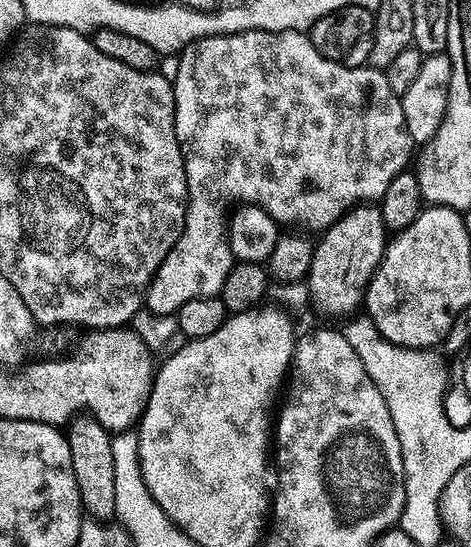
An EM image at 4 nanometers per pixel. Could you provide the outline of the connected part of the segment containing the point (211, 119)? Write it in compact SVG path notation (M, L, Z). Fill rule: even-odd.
M246 30L240 34L214 34L189 43L178 55L177 61L179 61L179 67L176 68L175 74L173 73L175 131L183 153L187 177L187 215L177 244L173 244L169 256L165 256L161 268L157 268L151 285L147 287L145 306L148 310L158 314L175 314L181 308L181 304L189 300L214 298L222 291L225 276L229 276L233 265L227 228L229 211L236 204L261 208L283 228L300 226L303 229L300 231L303 232L311 232L307 230L322 232L329 229L342 214L346 214L354 206L378 203L385 196L385 188L389 188L393 176L402 174L408 169L407 161L411 158L413 143L405 128L400 95L395 94L393 88L389 88L386 73L370 65L349 68L343 65L342 61L321 56L321 52L313 48L311 39L306 33L297 30Z

